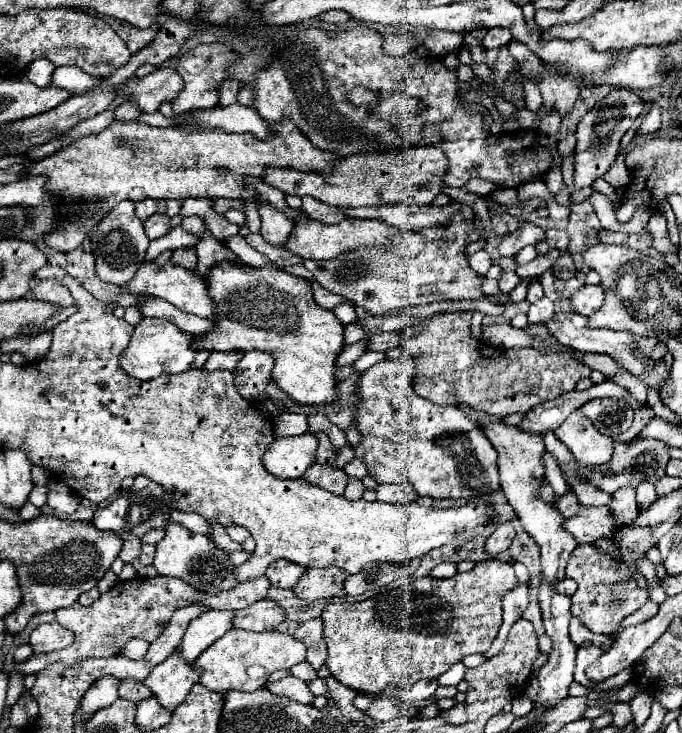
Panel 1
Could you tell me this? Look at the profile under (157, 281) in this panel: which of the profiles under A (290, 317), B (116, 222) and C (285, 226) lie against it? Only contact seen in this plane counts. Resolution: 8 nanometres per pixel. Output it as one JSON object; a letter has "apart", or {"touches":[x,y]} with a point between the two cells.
{"A":{"touches":[212,297]},"B":{"touches":[131,277]},"C":"apart"}

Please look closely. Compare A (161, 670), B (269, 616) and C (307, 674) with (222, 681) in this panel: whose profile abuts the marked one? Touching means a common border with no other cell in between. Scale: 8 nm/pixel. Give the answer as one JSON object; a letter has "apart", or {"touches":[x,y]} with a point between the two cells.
{"A":{"touches":[202,671]},"B":{"touches":[254,630]},"C":{"touches":[296,664]}}

